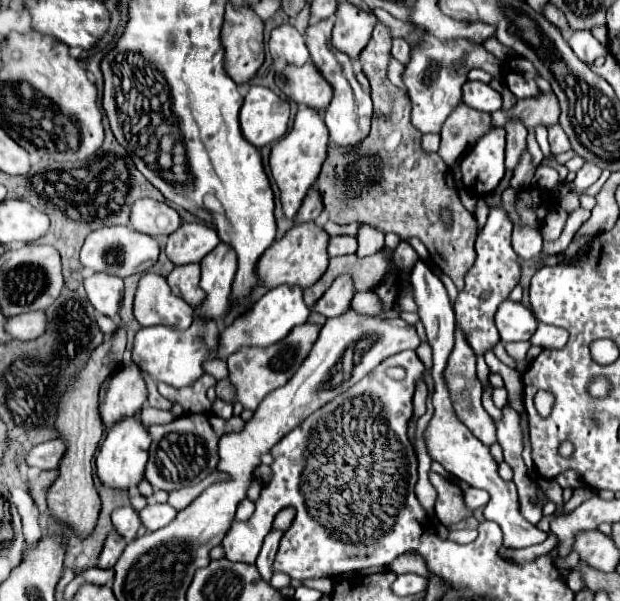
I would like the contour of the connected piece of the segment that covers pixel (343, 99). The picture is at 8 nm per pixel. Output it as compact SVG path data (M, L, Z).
M334 18L310 24L306 30L306 44L308 44L314 66L320 70L324 80L328 80L328 84L332 84L332 90L334 90L332 102L328 104L326 114L324 114L324 122L330 132L330 142L344 148L344 146L358 144L368 134L370 118L372 118L372 100L370 100L370 94L366 94L362 90L362 86L358 84L358 80L354 78L352 60L346 54L336 52L336 48L332 48L332 44L330 44L332 26L334 26Z

